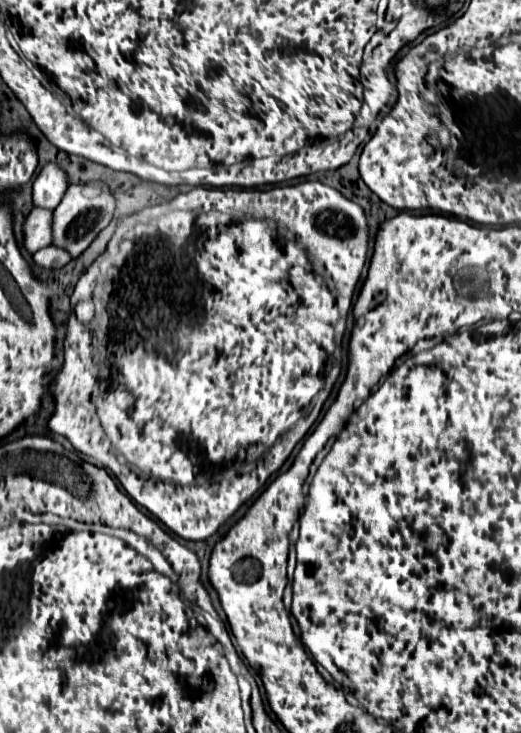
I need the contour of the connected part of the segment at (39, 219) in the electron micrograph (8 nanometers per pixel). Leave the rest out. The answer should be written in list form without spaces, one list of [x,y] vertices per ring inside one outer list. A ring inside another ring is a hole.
[[[32,209],[24,221],[24,247],[30,255],[50,245],[50,217],[48,209]]]

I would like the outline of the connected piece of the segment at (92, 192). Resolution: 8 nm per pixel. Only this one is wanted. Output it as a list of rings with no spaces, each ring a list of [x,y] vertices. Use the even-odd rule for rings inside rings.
[[[70,185],[54,209],[52,217],[52,245],[68,251],[72,259],[76,259],[94,237],[112,221],[114,215],[114,197],[102,185]]]

